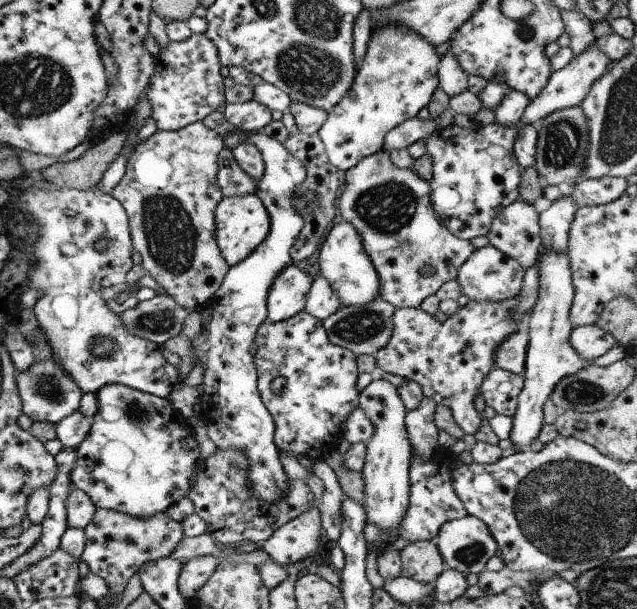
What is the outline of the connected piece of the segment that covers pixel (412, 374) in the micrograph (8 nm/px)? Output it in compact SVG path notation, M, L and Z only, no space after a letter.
M512 297L511 299L506 299L500 302L481 302L469 300L464 307L460 307L457 313L450 315L445 322L439 322L435 319L435 316L428 314L419 308L396 308L394 314L392 315L393 329L392 336L388 339L388 342L379 351L374 353L374 358L377 367L380 367L384 372L388 374L393 374L394 376L401 376L407 382L417 382L418 386L422 389L425 398L432 399L436 404L445 405L449 407L453 414L453 419L457 422L460 429L464 431L465 434L474 435L474 433L479 429L482 422L481 414L475 409L474 399L481 393L481 384L485 379L485 376L495 367L494 357L496 356L497 348L511 335L518 331L526 325L525 321L514 320L514 314L516 313L516 307L520 305L520 297Z

